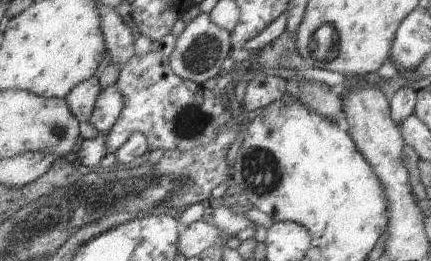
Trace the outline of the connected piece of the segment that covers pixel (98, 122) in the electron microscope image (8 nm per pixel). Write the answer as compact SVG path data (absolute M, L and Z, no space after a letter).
M117 83L100 93L90 124L98 131L108 131L116 124L124 109L124 95Z

